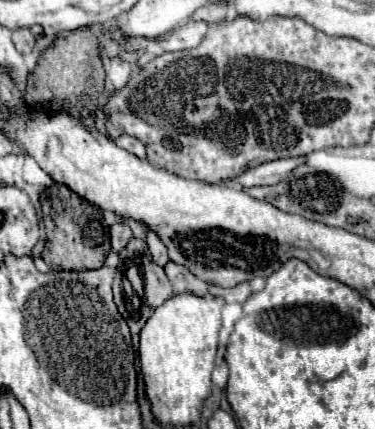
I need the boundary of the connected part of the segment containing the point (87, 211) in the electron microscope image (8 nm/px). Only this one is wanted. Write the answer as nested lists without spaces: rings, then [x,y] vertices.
[[[53,183],[41,193],[41,211],[43,211],[43,225],[45,225],[45,235],[47,235],[45,249],[43,249],[43,261],[51,269],[85,271],[85,269],[99,269],[105,263],[105,257],[109,253],[109,243],[107,243],[109,227],[105,225],[103,213],[99,207],[87,203],[85,199],[69,191],[65,185]]]

